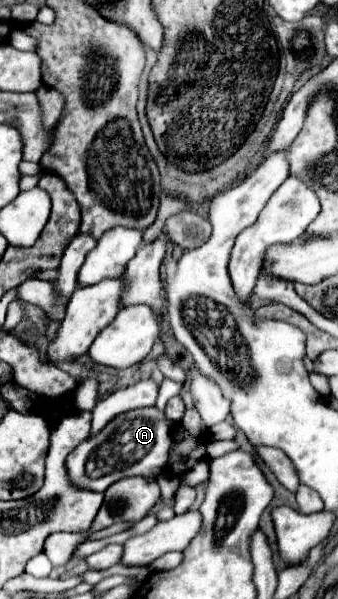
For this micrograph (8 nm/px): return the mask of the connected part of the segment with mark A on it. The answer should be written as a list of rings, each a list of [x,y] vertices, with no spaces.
[[[147,406],[123,412],[67,456],[69,478],[81,488],[93,488],[93,492],[105,492],[111,484],[129,476],[155,478],[165,470],[169,444],[171,428],[163,410]]]

